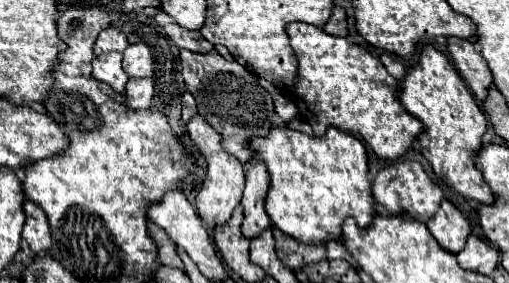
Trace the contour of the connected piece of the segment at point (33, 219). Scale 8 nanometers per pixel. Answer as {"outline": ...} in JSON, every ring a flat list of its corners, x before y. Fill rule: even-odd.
{"outline":[[26,199,24,211,26,211,26,225,22,231,24,241,30,245,30,249,36,255,48,251,52,247,52,235,50,235,50,225,48,225,46,213,30,199]]}

